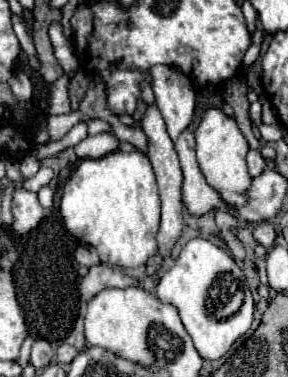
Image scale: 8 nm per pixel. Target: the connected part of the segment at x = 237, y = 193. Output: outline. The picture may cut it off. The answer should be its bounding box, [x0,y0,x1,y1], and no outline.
[194,108,252,208]

